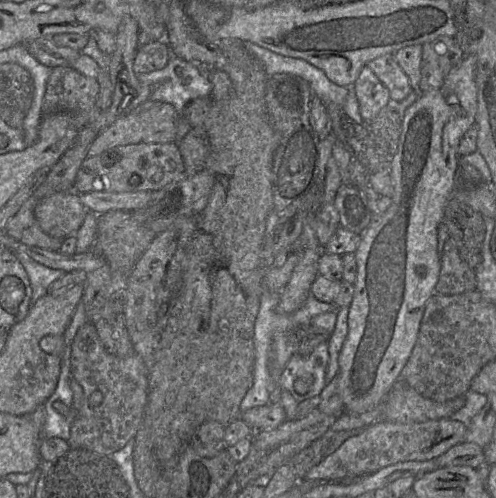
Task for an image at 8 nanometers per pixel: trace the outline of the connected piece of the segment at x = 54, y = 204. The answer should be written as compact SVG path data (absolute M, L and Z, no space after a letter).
M57 192L41 199L34 209L35 218L40 228L49 236L64 240L74 235L80 228L88 210L80 200L80 194L72 192Z

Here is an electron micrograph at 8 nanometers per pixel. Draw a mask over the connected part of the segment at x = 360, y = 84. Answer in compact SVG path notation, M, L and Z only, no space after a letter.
M368 65L361 70L353 89L363 122L368 126L391 101L389 91Z

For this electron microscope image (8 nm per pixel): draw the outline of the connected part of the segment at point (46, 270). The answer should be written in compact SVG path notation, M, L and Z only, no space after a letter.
M25 253L14 254L23 265L32 288L31 305L39 298L49 293L49 288L54 281L63 277L66 272L44 266Z

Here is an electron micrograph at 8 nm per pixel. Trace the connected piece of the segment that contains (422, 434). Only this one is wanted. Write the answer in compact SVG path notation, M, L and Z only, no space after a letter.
M452 417L408 423L380 419L348 437L335 451L313 466L304 480L346 481L399 462L436 459L451 447L464 442L466 431L467 425Z

